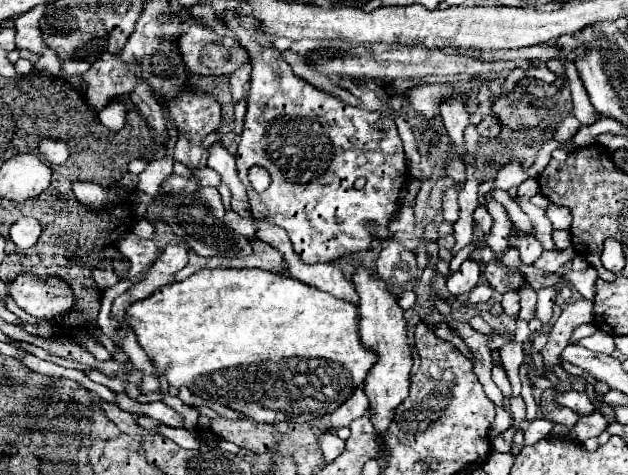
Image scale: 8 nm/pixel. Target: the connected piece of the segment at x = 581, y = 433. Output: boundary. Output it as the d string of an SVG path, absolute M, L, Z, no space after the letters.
M600 411L592 413L592 415L584 415L584 417L580 417L578 423L570 429L568 439L582 443L582 441L586 441L586 439L590 439L590 437L598 437L598 435L606 429L606 425L608 425L608 421L606 421L606 417L604 417Z

